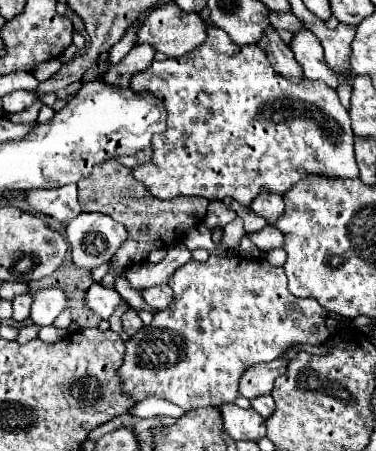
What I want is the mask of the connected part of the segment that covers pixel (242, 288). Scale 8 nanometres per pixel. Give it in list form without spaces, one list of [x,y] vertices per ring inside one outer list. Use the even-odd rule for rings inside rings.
[[[234,254],[230,258],[226,256],[210,256],[206,262],[196,262],[196,260],[190,260],[188,264],[180,266],[172,278],[170,278],[170,286],[174,290],[174,300],[172,304],[162,310],[162,312],[156,312],[154,314],[154,320],[150,326],[142,326],[130,340],[126,340],[126,354],[124,354],[124,362],[122,366],[118,368],[118,376],[122,380],[122,394],[132,398],[136,404],[146,400],[146,398],[162,398],[166,402],[172,402],[176,406],[180,406],[182,410],[194,410],[194,408],[204,408],[204,406],[220,406],[224,402],[234,402],[236,396],[238,396],[238,380],[240,380],[240,372],[244,372],[244,368],[250,368],[252,364],[258,364],[258,362],[272,362],[276,360],[278,356],[284,354],[284,350],[292,348],[292,346],[298,346],[298,344],[310,344],[310,346],[320,346],[328,336],[328,328],[326,328],[326,310],[318,304],[318,300],[312,300],[312,298],[296,298],[288,292],[286,288],[286,276],[284,276],[284,270],[278,268],[278,266],[272,266],[266,258],[246,258],[242,254]]]

